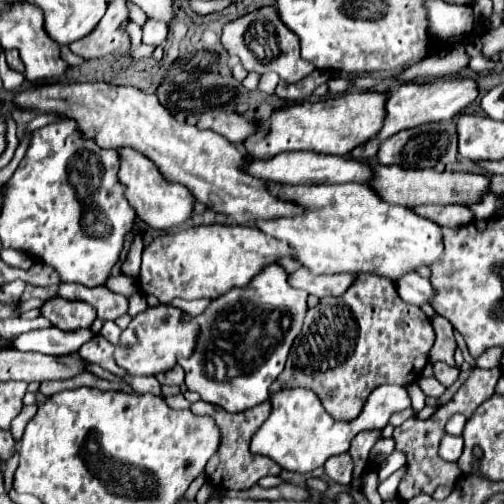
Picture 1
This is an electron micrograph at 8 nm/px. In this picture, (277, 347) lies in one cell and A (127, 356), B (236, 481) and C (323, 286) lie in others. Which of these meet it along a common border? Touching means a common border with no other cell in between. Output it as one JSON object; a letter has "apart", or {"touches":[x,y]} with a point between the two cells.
{"A":{"touches":[195,341]},"B":{"touches":[232,412]},"C":{"touches":[294,287]}}

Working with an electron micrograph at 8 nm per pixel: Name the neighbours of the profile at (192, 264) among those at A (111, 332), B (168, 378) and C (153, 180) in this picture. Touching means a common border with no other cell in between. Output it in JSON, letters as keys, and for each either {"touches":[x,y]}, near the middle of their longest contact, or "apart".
{"A":"apart","B":"apart","C":{"touches":[174,227]}}

